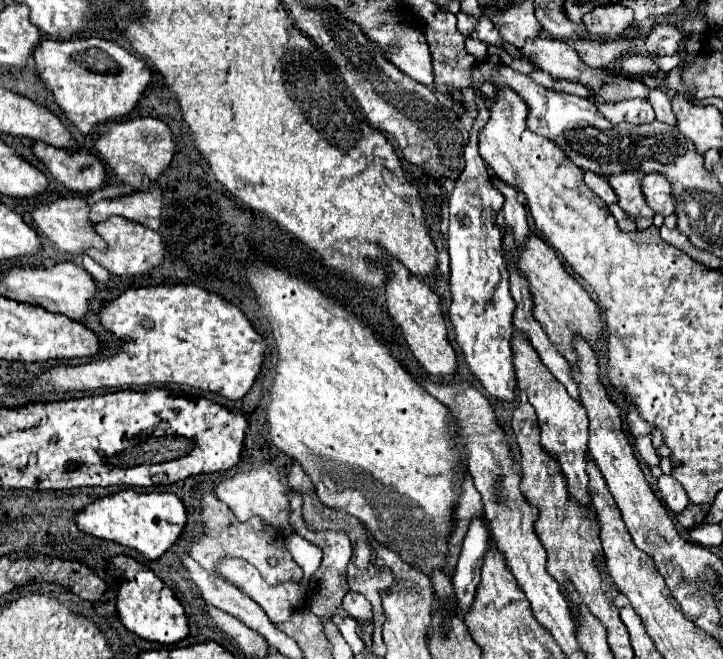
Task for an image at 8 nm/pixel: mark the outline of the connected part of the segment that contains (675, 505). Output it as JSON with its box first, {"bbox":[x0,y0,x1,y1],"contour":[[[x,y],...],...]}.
{"bbox":[651,467,689,513],"contour":[[[660,467],[651,469],[651,472],[656,478],[659,477],[659,492],[665,504],[675,513],[683,511],[689,504],[689,499],[679,482],[671,474],[662,474]]]}

